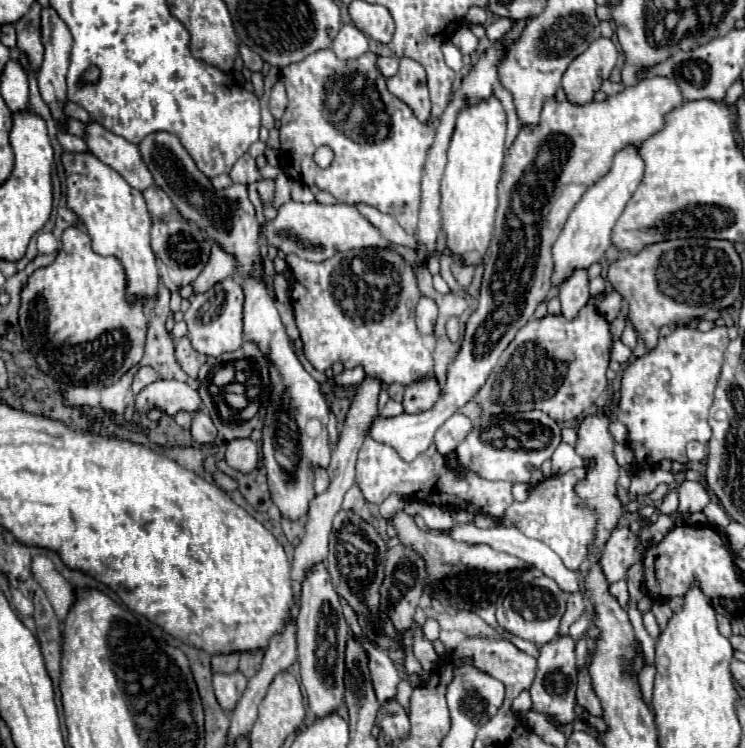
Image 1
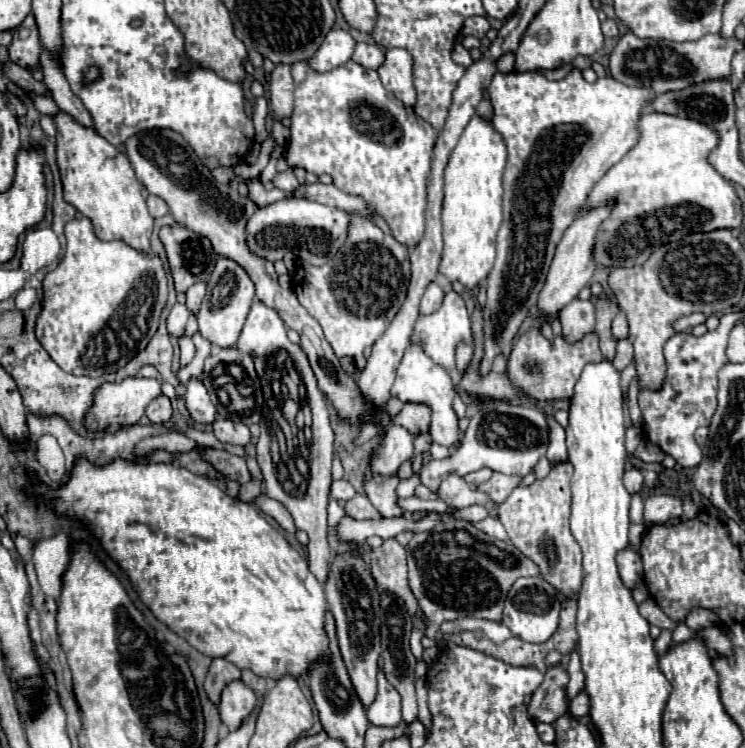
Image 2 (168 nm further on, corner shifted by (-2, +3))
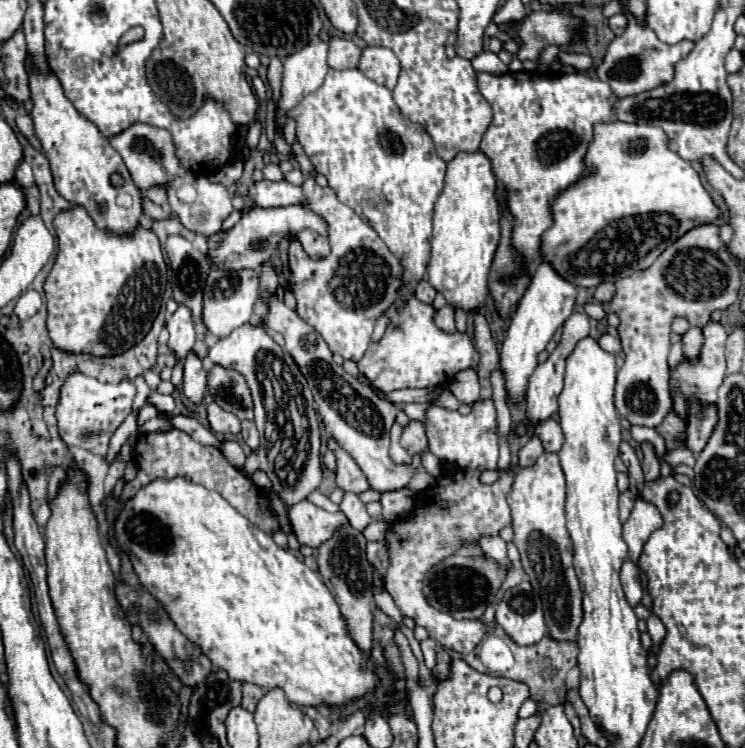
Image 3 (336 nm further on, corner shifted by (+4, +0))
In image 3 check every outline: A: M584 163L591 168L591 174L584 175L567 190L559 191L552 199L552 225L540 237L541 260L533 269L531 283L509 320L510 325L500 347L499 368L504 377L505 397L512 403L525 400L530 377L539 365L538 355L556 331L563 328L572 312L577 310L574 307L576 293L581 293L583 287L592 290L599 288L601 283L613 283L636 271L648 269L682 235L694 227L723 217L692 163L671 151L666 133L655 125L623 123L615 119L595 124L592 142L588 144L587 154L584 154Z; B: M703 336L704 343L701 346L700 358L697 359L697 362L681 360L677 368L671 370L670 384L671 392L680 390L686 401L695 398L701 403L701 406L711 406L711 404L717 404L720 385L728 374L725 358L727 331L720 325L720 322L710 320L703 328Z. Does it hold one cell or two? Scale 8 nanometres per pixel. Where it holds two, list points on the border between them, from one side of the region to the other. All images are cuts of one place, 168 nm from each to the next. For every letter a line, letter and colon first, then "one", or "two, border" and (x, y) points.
A: two, border (540, 261), (548, 262), (564, 279), (574, 284), (580, 290)
B: one

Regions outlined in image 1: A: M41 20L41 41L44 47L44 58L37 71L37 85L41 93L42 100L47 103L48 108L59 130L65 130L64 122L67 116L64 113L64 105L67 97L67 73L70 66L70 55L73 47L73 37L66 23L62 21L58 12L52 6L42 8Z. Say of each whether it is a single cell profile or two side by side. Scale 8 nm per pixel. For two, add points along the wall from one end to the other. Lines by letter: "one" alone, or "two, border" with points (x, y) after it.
A: one

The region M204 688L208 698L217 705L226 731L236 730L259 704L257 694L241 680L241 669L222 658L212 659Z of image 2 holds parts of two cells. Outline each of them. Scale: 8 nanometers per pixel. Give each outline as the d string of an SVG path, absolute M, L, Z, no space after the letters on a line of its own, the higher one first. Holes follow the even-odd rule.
M213 658L204 681L208 698L217 705L222 689L226 687L226 684L236 679L241 679L241 669L238 666L222 658Z
M236 679L226 684L217 704L224 730L236 730L257 704L257 694L243 680Z

